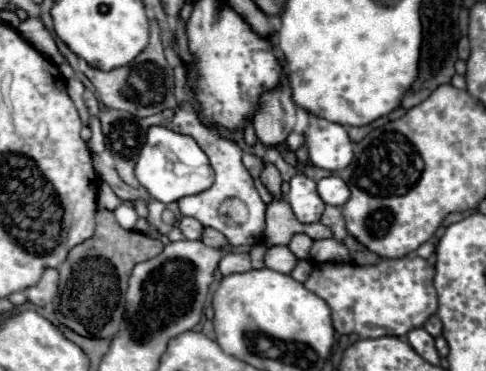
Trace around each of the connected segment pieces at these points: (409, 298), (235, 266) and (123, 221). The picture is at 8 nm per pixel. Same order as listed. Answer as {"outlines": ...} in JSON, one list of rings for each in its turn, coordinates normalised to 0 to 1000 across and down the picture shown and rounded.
{"outlines":[[[[860,687],[782,698],[753,720],[728,709],[650,709],[626,774],[675,817],[687,887],[700,903],[733,898],[745,914],[790,903],[835,908],[848,887],[868,881],[901,833],[889,768],[893,736],[893,720]]],[[[465,682],[453,704],[453,730],[457,741],[473,741],[473,736],[502,736],[514,730],[514,687],[510,682]]],[[[259,542],[235,563],[235,585],[255,617],[276,617],[276,606],[284,596],[284,574],[276,569],[276,553],[259,547]]]]}

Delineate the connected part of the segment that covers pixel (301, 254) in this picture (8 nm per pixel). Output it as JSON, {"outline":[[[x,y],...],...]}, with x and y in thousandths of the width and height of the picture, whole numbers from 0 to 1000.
{"outline":[[[601,639],[601,650],[593,655],[593,666],[609,682],[613,698],[630,698],[634,693],[638,660],[642,660],[642,644],[638,639]]]}

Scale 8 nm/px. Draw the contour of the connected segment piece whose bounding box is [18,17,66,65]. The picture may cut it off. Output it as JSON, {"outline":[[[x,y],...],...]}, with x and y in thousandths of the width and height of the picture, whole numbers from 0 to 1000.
{"outline":[[[62,46],[62,51],[45,57],[41,73],[37,73],[37,89],[41,89],[53,111],[62,111],[86,148],[95,148],[111,175],[136,170],[136,154],[119,137],[107,94],[95,84],[95,73],[91,73],[91,62],[86,62],[82,51],[66,51],[66,46]]]}

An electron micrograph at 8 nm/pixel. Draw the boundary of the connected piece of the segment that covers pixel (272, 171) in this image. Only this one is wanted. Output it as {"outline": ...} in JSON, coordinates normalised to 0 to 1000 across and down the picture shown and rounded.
{"outline":[[[547,439],[547,456],[539,461],[535,472],[535,488],[543,493],[543,504],[556,515],[556,526],[564,536],[580,536],[580,515],[576,515],[576,499],[580,499],[580,482],[576,482],[576,466],[564,445],[551,445]]]}

